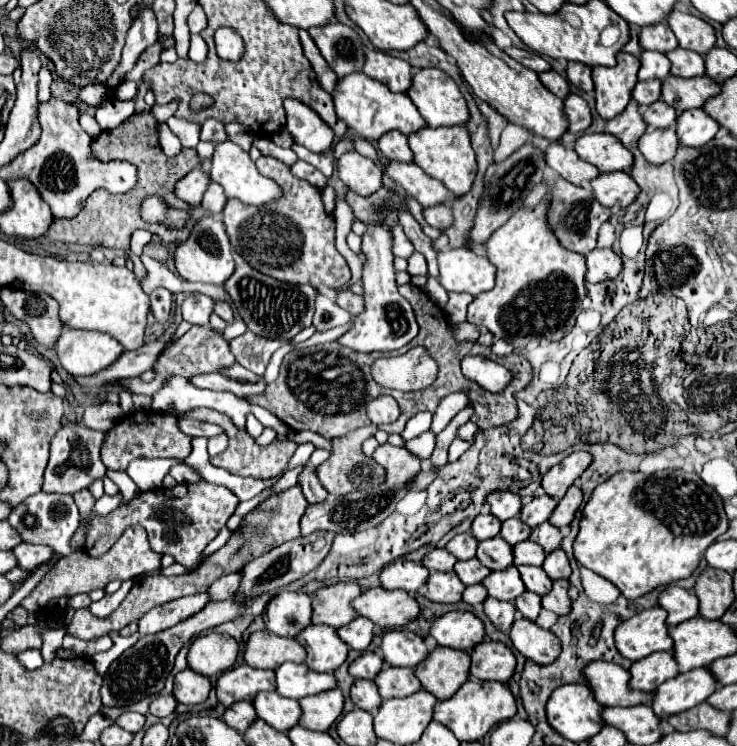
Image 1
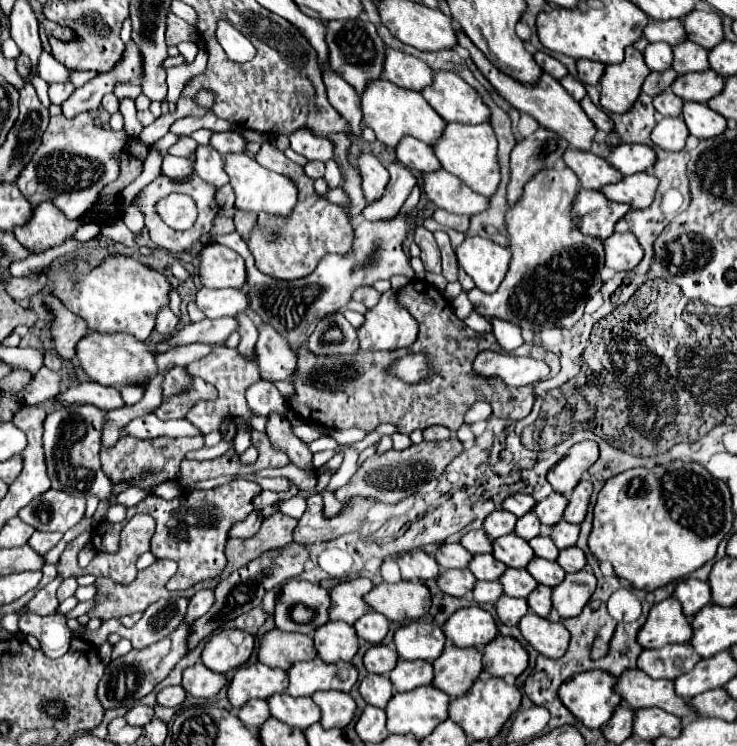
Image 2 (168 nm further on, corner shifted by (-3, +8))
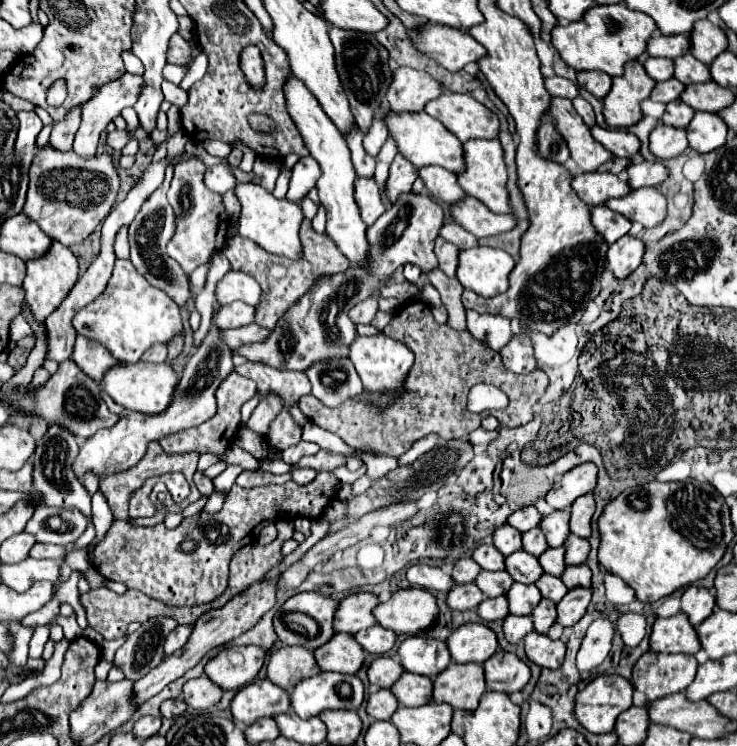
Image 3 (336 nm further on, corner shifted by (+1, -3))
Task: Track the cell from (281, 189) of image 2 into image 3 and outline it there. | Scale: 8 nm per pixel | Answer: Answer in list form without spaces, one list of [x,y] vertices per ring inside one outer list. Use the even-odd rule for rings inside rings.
[[[239,183],[235,187],[235,193],[243,207],[241,217],[239,217],[239,235],[255,241],[267,253],[287,257],[291,261],[301,259],[303,255],[303,247],[299,239],[299,227],[303,221],[301,207],[287,199],[279,201],[269,191],[265,191],[261,185],[253,185],[253,183]]]

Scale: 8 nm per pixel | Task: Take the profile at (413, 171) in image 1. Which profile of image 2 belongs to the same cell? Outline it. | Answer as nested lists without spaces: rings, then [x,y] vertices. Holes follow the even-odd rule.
[[[447,170],[423,172],[421,184],[425,196],[437,206],[453,214],[477,214],[487,208],[487,198],[473,192],[467,184],[463,184],[457,176]]]

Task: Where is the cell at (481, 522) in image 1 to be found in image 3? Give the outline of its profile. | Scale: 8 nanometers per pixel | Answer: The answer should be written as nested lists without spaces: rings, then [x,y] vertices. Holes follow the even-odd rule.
[[[503,525],[499,529],[495,529],[493,533],[493,541],[495,541],[495,547],[507,557],[515,551],[519,551],[523,547],[523,541],[521,541],[521,533],[515,531],[511,525]]]

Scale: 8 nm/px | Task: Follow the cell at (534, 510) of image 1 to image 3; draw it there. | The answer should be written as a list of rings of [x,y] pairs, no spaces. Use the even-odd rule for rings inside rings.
[[[569,509],[553,511],[539,523],[539,527],[545,533],[549,547],[561,547],[571,533],[569,531]]]

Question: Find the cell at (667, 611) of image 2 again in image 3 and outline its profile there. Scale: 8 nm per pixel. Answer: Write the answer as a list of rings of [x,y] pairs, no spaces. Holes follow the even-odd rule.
[[[677,613],[667,619],[657,617],[649,645],[653,651],[687,653],[687,655],[695,655],[701,649],[697,631],[689,623],[689,617],[685,613]]]

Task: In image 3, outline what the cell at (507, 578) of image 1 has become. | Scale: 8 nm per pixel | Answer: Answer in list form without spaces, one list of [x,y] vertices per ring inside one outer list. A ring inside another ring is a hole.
[[[513,583],[513,587],[507,591],[507,599],[509,599],[509,611],[513,615],[531,615],[531,611],[541,601],[541,593],[535,585]]]

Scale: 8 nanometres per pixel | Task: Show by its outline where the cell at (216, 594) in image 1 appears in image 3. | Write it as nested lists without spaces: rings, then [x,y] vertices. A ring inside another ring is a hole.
[[[179,625],[175,631],[171,631],[167,637],[165,637],[165,645],[163,645],[163,657],[169,657],[173,655],[177,649],[181,649],[189,635],[193,631],[193,625]]]

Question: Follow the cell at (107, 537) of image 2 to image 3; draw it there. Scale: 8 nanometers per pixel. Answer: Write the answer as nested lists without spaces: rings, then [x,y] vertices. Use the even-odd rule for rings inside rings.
[[[319,473],[307,487],[297,485],[295,481],[255,489],[233,485],[217,515],[201,511],[195,517],[183,519],[177,529],[167,529],[163,523],[155,527],[137,527],[127,521],[113,521],[105,539],[93,549],[93,565],[105,579],[121,581],[127,589],[137,589],[165,605],[211,603],[227,589],[231,557],[241,547],[255,543],[265,521],[275,523],[281,517],[319,519],[331,501],[337,499],[337,485],[339,479],[333,473]]]

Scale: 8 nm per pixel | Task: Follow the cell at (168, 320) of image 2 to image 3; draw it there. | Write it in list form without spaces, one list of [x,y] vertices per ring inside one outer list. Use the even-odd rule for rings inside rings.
[[[155,345],[143,353],[145,363],[163,363],[165,359],[167,359],[167,347],[163,347],[163,345]]]

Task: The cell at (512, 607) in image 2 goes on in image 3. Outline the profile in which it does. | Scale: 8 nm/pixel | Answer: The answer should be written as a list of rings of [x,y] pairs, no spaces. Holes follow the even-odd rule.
[[[507,615],[503,621],[503,631],[505,631],[505,639],[515,645],[519,643],[527,633],[533,631],[533,621],[531,617],[519,617],[519,615]]]

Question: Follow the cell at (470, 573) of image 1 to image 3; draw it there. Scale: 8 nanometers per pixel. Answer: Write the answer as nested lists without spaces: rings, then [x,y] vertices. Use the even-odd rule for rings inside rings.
[[[481,571],[479,579],[475,583],[485,593],[485,597],[495,599],[495,597],[505,595],[515,581],[513,581],[513,577],[507,571],[497,571],[497,573],[495,571],[491,571],[491,573],[489,571]]]

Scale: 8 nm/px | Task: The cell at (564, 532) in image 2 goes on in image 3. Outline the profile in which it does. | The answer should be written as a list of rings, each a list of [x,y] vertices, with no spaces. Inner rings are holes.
[[[571,535],[565,543],[565,549],[567,549],[567,565],[581,565],[587,561],[591,545],[587,539]]]

